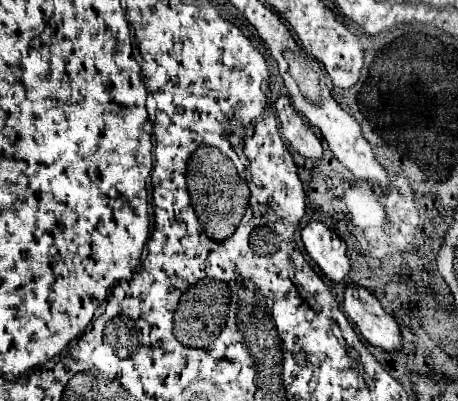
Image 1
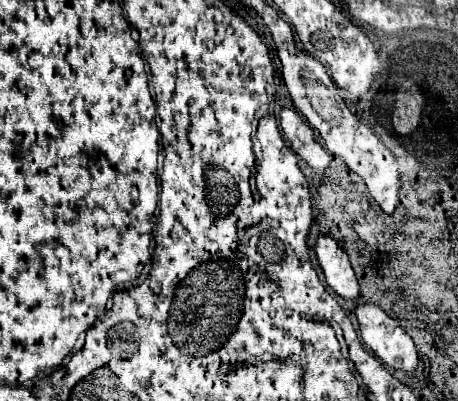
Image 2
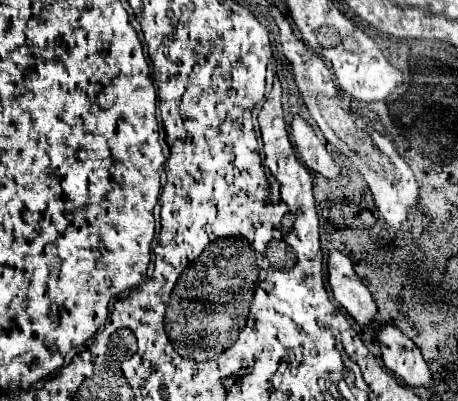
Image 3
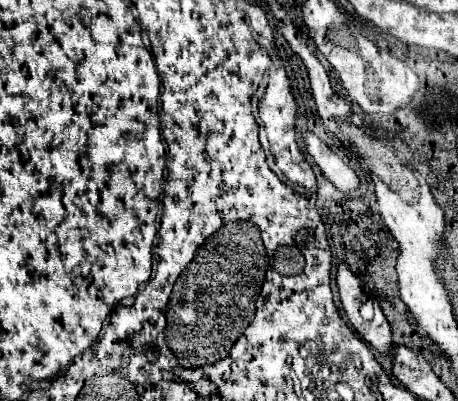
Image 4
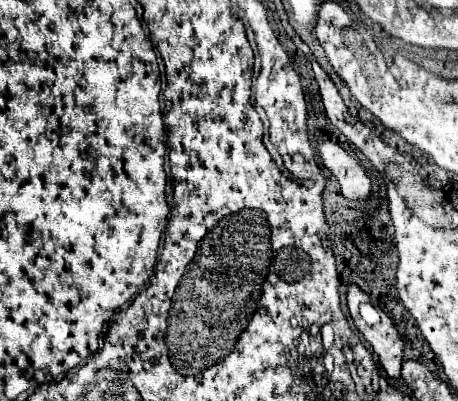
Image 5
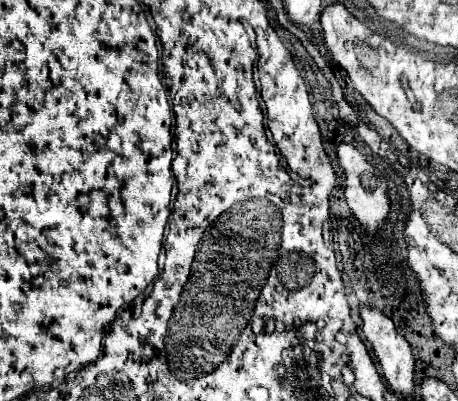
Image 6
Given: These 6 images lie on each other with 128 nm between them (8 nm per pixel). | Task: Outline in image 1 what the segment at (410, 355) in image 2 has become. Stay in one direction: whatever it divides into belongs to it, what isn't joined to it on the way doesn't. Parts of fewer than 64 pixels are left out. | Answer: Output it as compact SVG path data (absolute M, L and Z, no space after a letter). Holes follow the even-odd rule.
M348 282L344 292L344 312L356 324L360 334L384 352L402 350L402 332L398 322L384 312L372 292Z

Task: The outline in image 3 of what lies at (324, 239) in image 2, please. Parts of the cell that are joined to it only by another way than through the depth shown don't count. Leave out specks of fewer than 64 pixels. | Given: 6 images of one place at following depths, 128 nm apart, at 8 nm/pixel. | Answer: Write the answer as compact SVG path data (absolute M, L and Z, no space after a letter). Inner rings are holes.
M332 250L328 256L328 280L334 300L356 320L358 326L370 328L376 320L376 302L366 284L352 268L352 260Z

